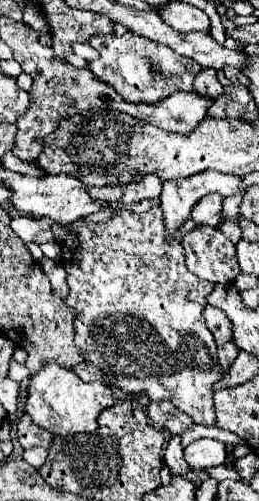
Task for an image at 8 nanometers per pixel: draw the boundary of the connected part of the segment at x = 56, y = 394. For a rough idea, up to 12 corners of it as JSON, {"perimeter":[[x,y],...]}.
{"perimeter":[[57,362],[29,378],[25,412],[55,436],[95,432],[111,388]]}

